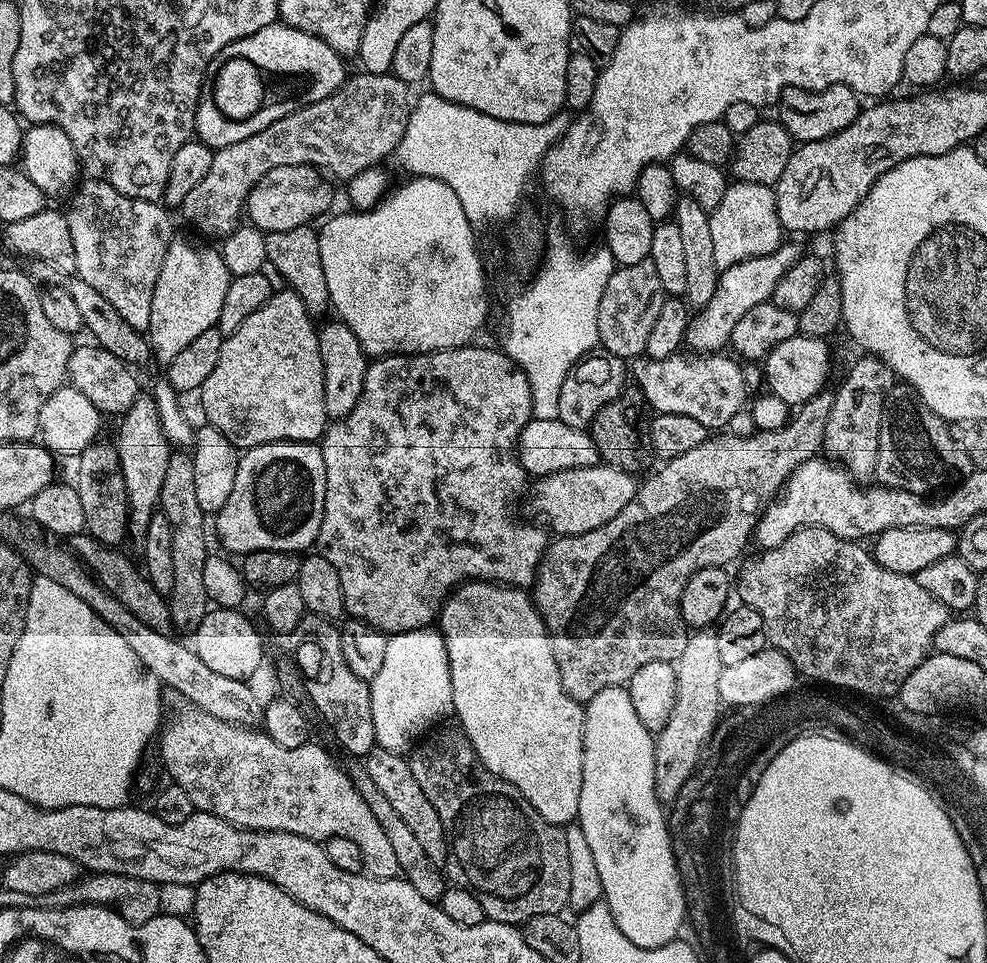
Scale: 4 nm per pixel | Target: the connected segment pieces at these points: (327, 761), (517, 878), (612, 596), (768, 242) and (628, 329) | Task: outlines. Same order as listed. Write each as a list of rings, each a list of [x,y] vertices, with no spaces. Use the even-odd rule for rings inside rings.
[[[171,690],[163,693],[162,704],[167,711],[168,708],[172,711],[172,717],[169,720],[167,717],[158,738],[160,756],[168,771],[167,779],[186,790],[197,812],[214,814],[251,832],[285,832],[317,842],[335,836],[350,838],[350,842],[356,843],[358,850],[362,850],[364,872],[367,875],[379,880],[395,880],[401,875],[397,855],[390,846],[386,830],[382,830],[373,811],[351,784],[345,769],[332,761],[322,745],[309,742],[294,746],[294,750],[286,750],[286,746],[278,746],[278,742],[274,742],[274,738],[270,738],[263,730],[222,722],[222,718],[206,714],[197,704],[190,703],[185,696]]]
[[[453,726],[453,728],[444,728],[441,732],[438,731],[436,730],[431,734],[425,735],[411,749],[407,762],[410,770],[414,770],[414,778],[418,781],[418,786],[422,786],[422,794],[426,794],[426,798],[430,798],[434,810],[438,810],[438,818],[442,818],[442,826],[444,827],[446,842],[448,843],[447,879],[455,887],[462,890],[470,890],[470,894],[474,894],[474,898],[478,898],[485,917],[499,924],[523,926],[528,920],[538,914],[563,913],[568,908],[568,899],[570,898],[570,854],[566,850],[564,828],[559,824],[546,822],[546,818],[542,818],[542,814],[538,814],[538,810],[534,810],[534,806],[530,806],[530,802],[526,802],[526,798],[517,788],[510,786],[510,782],[498,778],[490,770],[486,770],[486,766],[480,761],[478,754],[474,750],[470,738],[459,727]]]
[[[831,391],[820,392],[814,398],[810,398],[804,404],[799,405],[791,413],[788,425],[778,430],[769,432],[757,431],[748,437],[738,437],[731,434],[712,434],[702,442],[702,446],[694,446],[694,450],[686,450],[673,460],[665,460],[659,466],[660,469],[649,478],[648,481],[639,485],[636,497],[619,514],[614,514],[610,522],[598,526],[598,530],[590,530],[586,534],[577,536],[562,536],[553,539],[545,550],[540,560],[540,569],[536,572],[536,582],[531,589],[530,595],[536,602],[536,609],[544,619],[544,625],[548,628],[548,635],[552,637],[552,649],[554,650],[554,662],[558,662],[558,678],[562,678],[562,690],[575,700],[587,702],[598,694],[598,690],[618,688],[627,685],[630,678],[634,678],[635,672],[642,670],[650,662],[673,663],[682,654],[690,635],[690,629],[685,624],[680,613],[680,599],[682,590],[686,590],[686,582],[698,570],[707,568],[722,568],[731,565],[731,560],[743,550],[753,539],[756,531],[756,521],[760,519],[761,512],[765,507],[776,499],[783,489],[789,474],[802,462],[813,459],[823,449],[824,435],[826,434],[826,421],[830,418],[830,410],[834,406],[834,395]]]
[[[754,182],[729,183],[726,194],[722,194],[722,202],[718,202],[708,217],[714,246],[714,266],[722,270],[738,266],[738,262],[746,262],[750,258],[769,256],[782,243],[775,187]]]
[[[652,260],[619,265],[610,282],[606,282],[606,290],[602,290],[602,298],[598,302],[599,347],[625,362],[643,357],[650,329],[658,319],[658,310],[662,310],[665,299],[662,282],[654,271]]]

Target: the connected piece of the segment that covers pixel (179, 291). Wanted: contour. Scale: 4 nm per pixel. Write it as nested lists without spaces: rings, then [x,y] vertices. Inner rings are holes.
[[[173,239],[159,270],[158,281],[155,282],[150,326],[146,333],[156,362],[159,361],[162,366],[168,365],[183,347],[194,342],[194,338],[215,327],[231,277],[217,247]]]

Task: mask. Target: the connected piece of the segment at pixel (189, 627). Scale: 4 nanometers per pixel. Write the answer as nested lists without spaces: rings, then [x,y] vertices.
[[[173,451],[166,462],[166,474],[162,477],[162,494],[160,495],[159,511],[166,514],[166,519],[170,521],[170,539],[174,545],[174,586],[170,586],[170,590],[166,593],[166,599],[170,606],[170,614],[172,615],[172,627],[184,632],[191,633],[202,622],[202,618],[210,610],[210,601],[206,594],[206,586],[204,584],[204,575],[202,570],[206,566],[206,558],[210,554],[208,548],[208,536],[210,540],[210,528],[204,525],[206,514],[202,510],[202,506],[198,506],[198,497],[194,490],[194,466],[192,465],[192,457],[187,451]]]

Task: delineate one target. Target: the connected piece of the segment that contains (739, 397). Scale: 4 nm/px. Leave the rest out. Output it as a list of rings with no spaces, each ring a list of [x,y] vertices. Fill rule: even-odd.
[[[677,354],[661,360],[640,358],[631,365],[631,379],[632,376],[636,379],[633,380],[635,387],[643,394],[645,405],[656,414],[686,414],[686,418],[695,418],[709,430],[727,429],[730,418],[746,408],[741,365],[728,354],[700,354],[695,358],[684,355]]]

